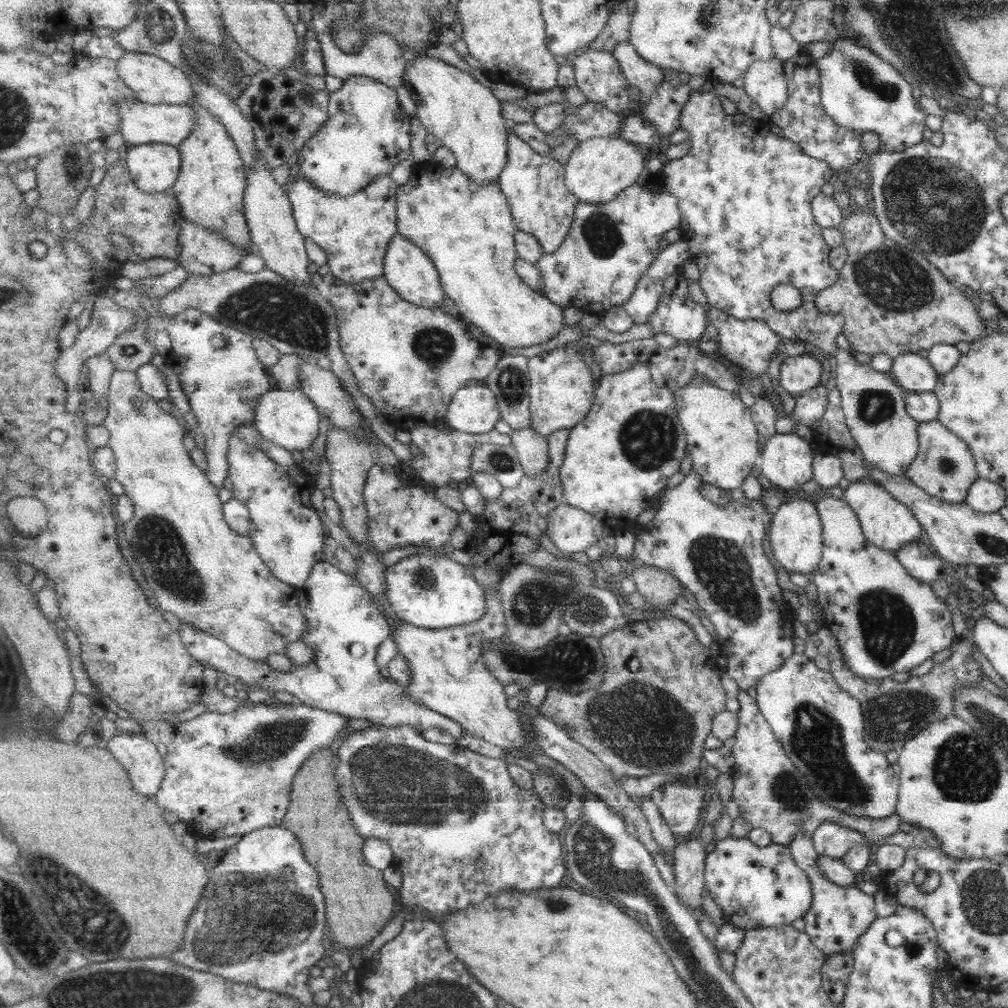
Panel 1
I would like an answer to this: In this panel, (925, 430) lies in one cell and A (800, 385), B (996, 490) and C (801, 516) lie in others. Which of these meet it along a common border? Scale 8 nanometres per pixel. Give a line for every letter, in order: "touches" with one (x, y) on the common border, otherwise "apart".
A: apart
B: touches (968, 487)
C: apart

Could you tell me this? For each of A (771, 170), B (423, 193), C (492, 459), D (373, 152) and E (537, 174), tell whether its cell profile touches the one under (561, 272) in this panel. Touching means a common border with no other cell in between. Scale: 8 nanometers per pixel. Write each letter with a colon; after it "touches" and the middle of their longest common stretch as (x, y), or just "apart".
A: touches (679, 208)
B: touches (551, 299)
C: apart
D: apart
E: touches (567, 234)

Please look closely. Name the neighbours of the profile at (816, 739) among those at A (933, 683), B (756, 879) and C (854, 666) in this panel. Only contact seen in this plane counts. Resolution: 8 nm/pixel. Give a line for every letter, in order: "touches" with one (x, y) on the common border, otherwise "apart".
A: touches (860, 711)
B: apart
C: apart

